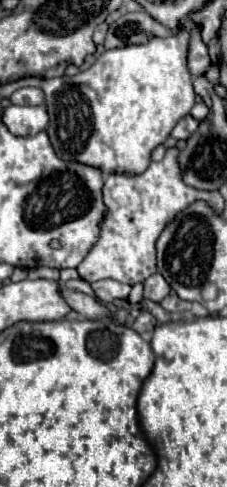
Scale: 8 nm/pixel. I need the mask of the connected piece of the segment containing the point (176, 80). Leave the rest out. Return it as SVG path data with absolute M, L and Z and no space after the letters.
M180 30L170 38L154 38L148 44L126 46L106 50L96 62L76 76L60 78L22 78L16 86L40 86L46 94L46 106L50 114L48 138L58 158L80 162L102 170L104 174L142 174L150 164L150 154L156 146L164 144L180 118L190 114L196 92L192 88L190 70L186 66L188 32Z

